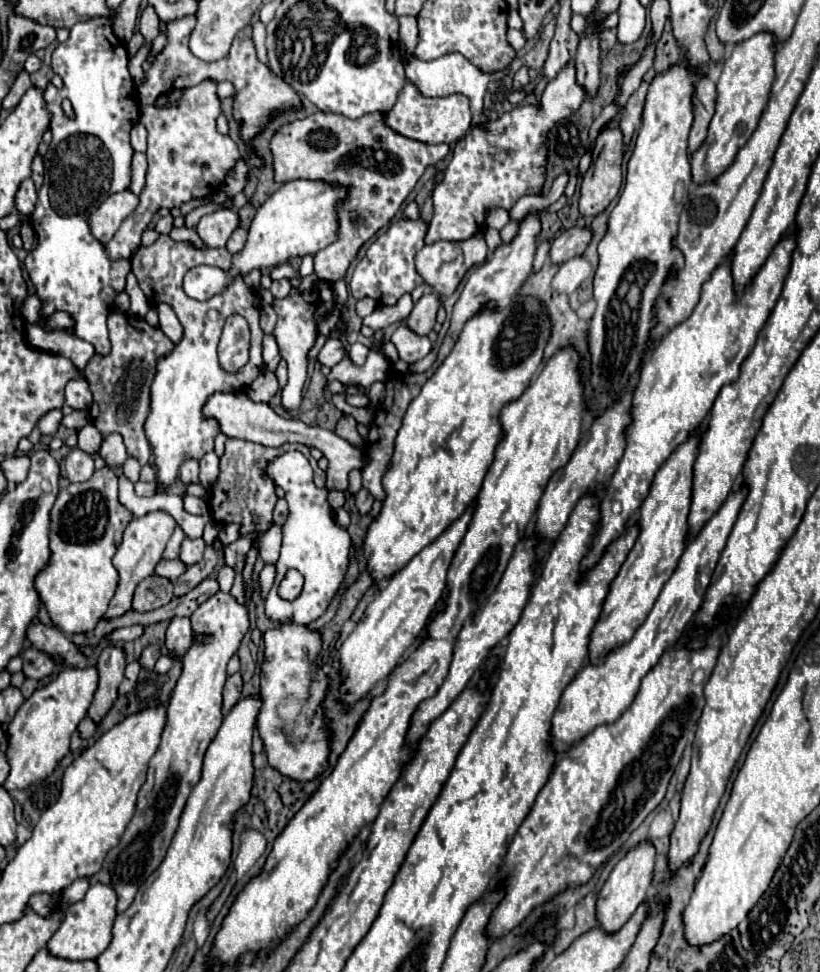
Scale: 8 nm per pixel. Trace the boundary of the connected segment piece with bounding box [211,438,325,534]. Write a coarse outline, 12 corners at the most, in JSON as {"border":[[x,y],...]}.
{"border":[[229,438],[211,488],[213,520],[241,534],[273,524],[275,484],[265,464],[289,450],[325,472],[305,444],[265,448]]}

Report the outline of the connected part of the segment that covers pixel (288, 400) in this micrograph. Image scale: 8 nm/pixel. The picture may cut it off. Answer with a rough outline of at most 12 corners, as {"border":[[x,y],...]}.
{"border":[[331,286],[275,300],[273,336],[289,366],[281,406],[295,410],[317,322],[331,312]]}

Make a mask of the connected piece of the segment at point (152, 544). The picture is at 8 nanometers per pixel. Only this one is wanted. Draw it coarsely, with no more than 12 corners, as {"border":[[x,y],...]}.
{"border":[[133,518],[113,556],[119,572],[105,618],[131,610],[137,584],[163,558],[175,520]]}

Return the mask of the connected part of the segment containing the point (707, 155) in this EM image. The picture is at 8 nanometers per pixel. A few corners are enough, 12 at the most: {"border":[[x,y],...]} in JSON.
{"border":[[775,38],[737,44],[717,80],[695,184],[713,182],[759,124],[775,80]]}

